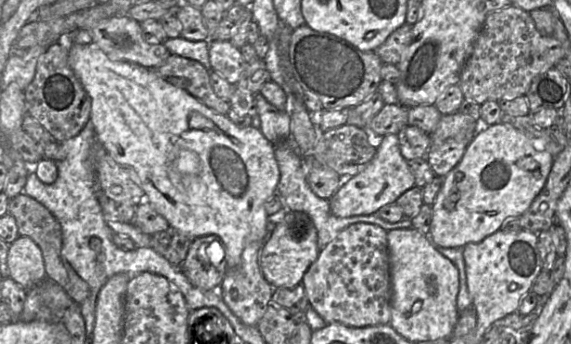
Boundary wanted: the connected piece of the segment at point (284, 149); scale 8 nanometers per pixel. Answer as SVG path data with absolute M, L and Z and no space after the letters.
M285 141L274 144L274 154L278 163L280 179L277 187L276 194L280 196L282 202L287 211L296 211L306 213L317 230L317 246L319 250L325 248L325 246L333 241L338 234L345 228L356 223L368 223L377 225L383 228L385 231L391 231L395 229L410 229L412 227L411 219L403 219L400 222L390 223L376 215L359 215L352 217L336 217L332 214L329 204L329 199L319 198L310 188L305 176L305 170L303 169L303 155L296 153Z

